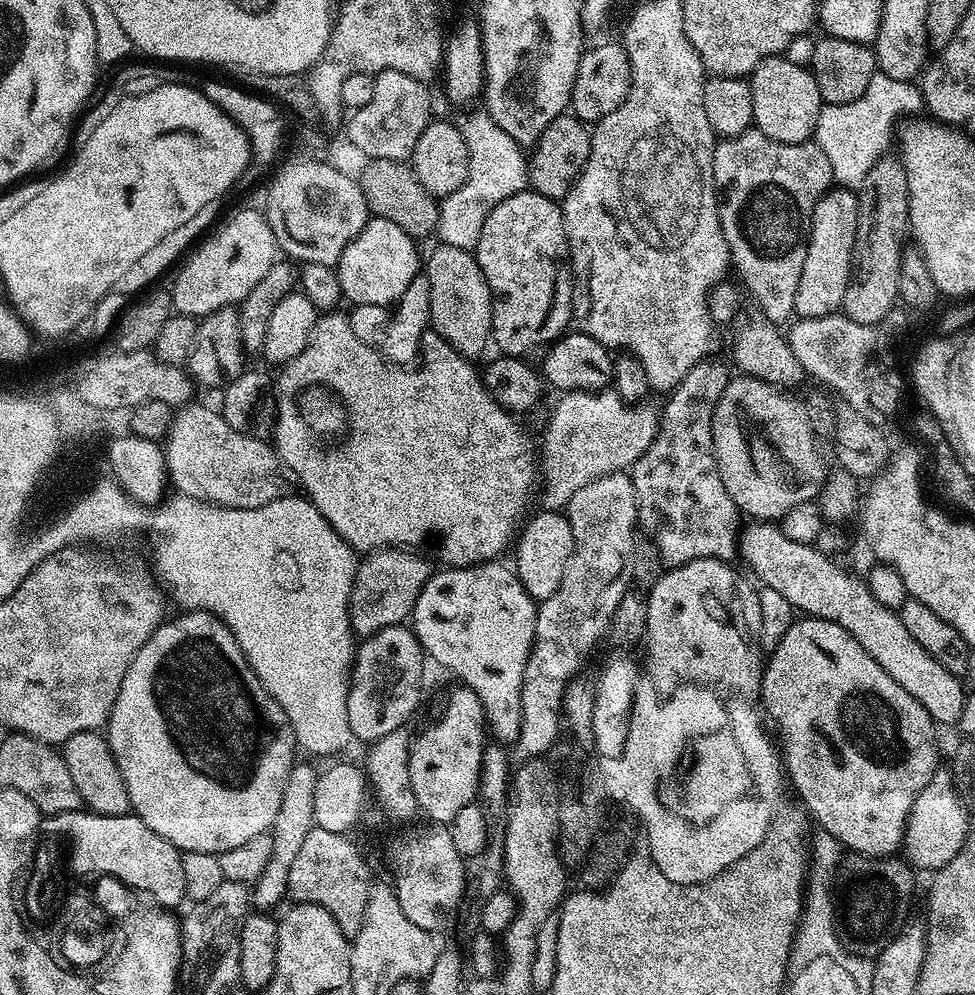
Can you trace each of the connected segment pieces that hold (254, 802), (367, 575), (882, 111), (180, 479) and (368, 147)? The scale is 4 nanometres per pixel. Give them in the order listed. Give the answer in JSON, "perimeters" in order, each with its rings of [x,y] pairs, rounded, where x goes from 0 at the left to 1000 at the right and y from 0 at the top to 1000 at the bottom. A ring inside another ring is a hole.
{"perimeters":[[[[193,613],[181,618],[185,619],[178,620],[177,623],[169,622],[164,630],[158,633],[158,637],[154,637],[146,653],[142,653],[137,665],[133,665],[133,673],[129,673],[129,681],[125,681],[125,693],[121,693],[121,702],[117,706],[109,729],[109,743],[121,766],[121,774],[129,786],[135,816],[143,820],[146,826],[150,826],[150,830],[154,830],[158,838],[170,842],[185,853],[186,857],[225,858],[232,854],[240,854],[240,850],[248,850],[248,846],[256,846],[256,842],[278,833],[285,818],[285,810],[289,806],[289,790],[293,790],[293,778],[297,778],[305,763],[306,749],[289,710],[285,710],[285,706],[281,706],[281,702],[269,689],[256,665],[252,665],[237,633],[217,615]]],[[[387,553],[368,564],[357,606],[357,620],[366,640],[382,639],[396,629],[414,627],[422,620],[429,597],[445,571],[423,553]]],[[[899,70],[884,98],[876,98],[876,103],[867,105],[845,105],[839,115],[835,143],[851,163],[854,182],[861,188],[881,191],[896,163],[912,152],[911,144],[914,141],[916,144],[920,128],[919,120],[926,113],[935,113],[939,108],[943,110],[947,104],[948,93],[936,81],[913,78]]],[[[194,404],[176,419],[172,436],[166,443],[168,452],[168,469],[172,472],[175,489],[186,498],[194,498],[200,503],[212,503],[223,507],[225,511],[259,511],[271,509],[292,497],[292,471],[283,459],[283,451],[274,441],[266,442],[258,434],[245,434],[232,424],[221,409],[212,410],[209,406]]],[[[396,70],[385,73],[384,95],[375,107],[364,110],[357,121],[355,138],[377,156],[378,161],[417,162],[433,131],[445,120],[443,96],[439,93],[440,85],[434,80],[421,78],[408,70]]]]}

